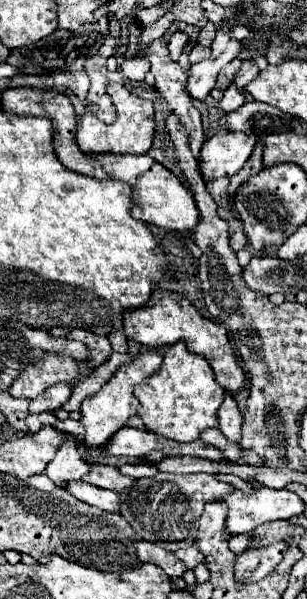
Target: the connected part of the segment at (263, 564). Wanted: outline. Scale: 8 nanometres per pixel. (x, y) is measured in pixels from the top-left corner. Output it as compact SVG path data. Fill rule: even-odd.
M284 540L264 548L258 548L258 546L246 548L242 554L236 556L236 580L240 582L262 580L278 566L286 548L288 548L288 542Z

